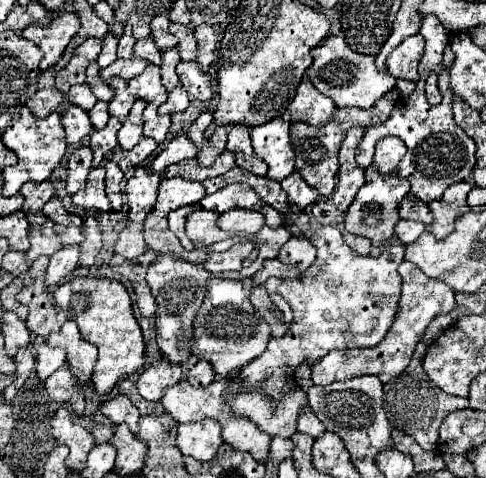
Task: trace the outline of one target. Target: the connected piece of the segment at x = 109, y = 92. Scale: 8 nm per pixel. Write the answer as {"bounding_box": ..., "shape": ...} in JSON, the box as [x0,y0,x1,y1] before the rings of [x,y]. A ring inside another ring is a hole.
{"bounding_box":[87,63,113,103],"shape":[[[89,63],[89,67],[87,67],[87,85],[89,85],[89,89],[93,91],[93,95],[97,97],[97,99],[101,99],[101,101],[105,101],[105,103],[109,103],[109,99],[113,99],[113,89],[99,77],[99,67],[97,67],[97,63]]]}

